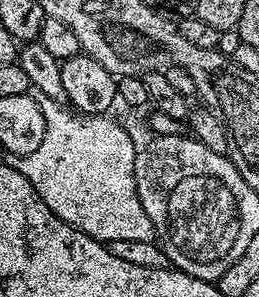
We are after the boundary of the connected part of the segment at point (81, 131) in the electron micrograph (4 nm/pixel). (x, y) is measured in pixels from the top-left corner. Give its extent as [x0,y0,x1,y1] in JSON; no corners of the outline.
[16,87,156,241]

